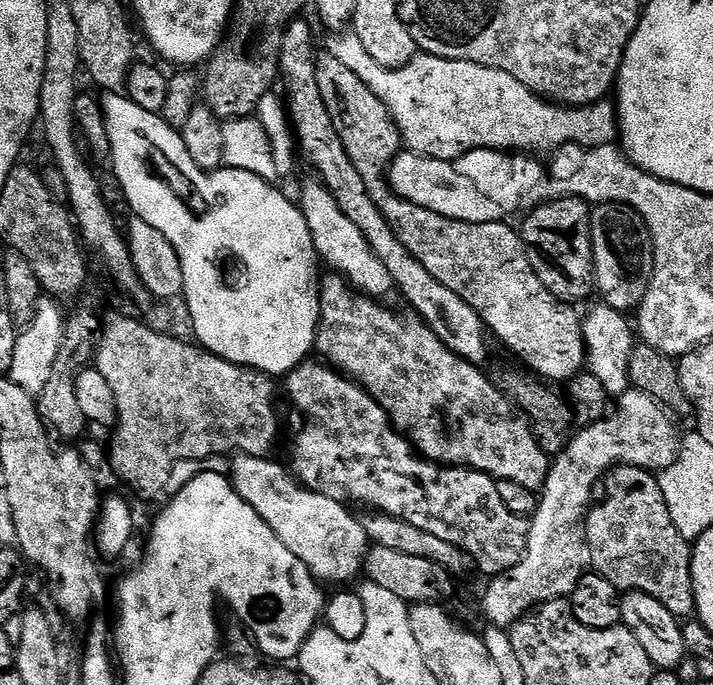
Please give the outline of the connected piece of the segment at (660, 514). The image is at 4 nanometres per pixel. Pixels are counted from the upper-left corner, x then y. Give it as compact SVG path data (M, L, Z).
M617 466L607 473L604 483L607 486L606 496L603 504L597 504L589 507L588 515L584 521L584 543L586 545L586 556L594 567L595 575L606 578L606 582L610 582L621 593L641 592L642 594L650 594L650 598L658 598L658 602L662 602L662 606L666 606L666 610L670 610L670 614L674 614L678 618L688 618L695 613L696 599L692 590L692 550L689 541L682 538L682 534L678 534L678 530L674 526L674 522L670 518L670 510L666 510L666 498L662 498L662 490L660 489L659 479L653 473L647 472L645 468L629 468L627 466Z

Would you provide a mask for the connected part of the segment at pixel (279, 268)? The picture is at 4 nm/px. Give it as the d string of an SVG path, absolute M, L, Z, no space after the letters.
M104 92L100 100L100 109L106 118L106 134L110 138L110 165L116 171L116 180L128 199L132 216L142 218L142 222L150 222L154 230L166 237L166 242L174 250L180 263L180 273L184 283L182 304L188 307L188 316L192 319L192 332L197 336L199 347L206 352L213 352L224 360L241 364L244 368L255 368L257 372L266 372L273 378L287 377L299 364L304 363L313 355L316 346L316 327L320 321L320 281L322 279L321 265L318 263L316 247L310 238L310 226L306 226L306 218L295 203L283 197L275 183L268 183L262 177L250 174L246 170L225 168L223 166L214 172L203 172L190 158L190 150L186 150L183 135L177 129L171 128L158 112L142 110L138 102L134 102L124 92Z

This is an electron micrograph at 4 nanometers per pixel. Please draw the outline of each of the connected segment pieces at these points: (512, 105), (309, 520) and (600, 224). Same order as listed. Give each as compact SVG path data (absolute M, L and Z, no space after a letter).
M344 30L337 40L332 40L326 49L327 55L338 58L342 66L354 70L366 86L390 110L393 122L398 126L403 147L439 160L458 160L479 148L511 150L525 154L552 152L563 144L581 144L581 149L597 148L613 143L618 136L618 108L615 103L601 102L583 106L561 106L551 100L542 100L522 82L510 78L502 70L478 66L474 62L458 62L427 54L417 54L404 68L383 68L366 54L366 46L356 36L355 31Z
M237 455L230 464L234 490L282 538L282 546L312 569L317 581L344 584L361 575L370 541L363 523L347 512L345 505L324 492L311 492L290 475L289 469L263 456Z
M600 202L592 209L590 218L592 239L592 275L594 288L607 307L615 312L631 313L639 308L652 281L654 250L652 235L646 222L625 204Z

